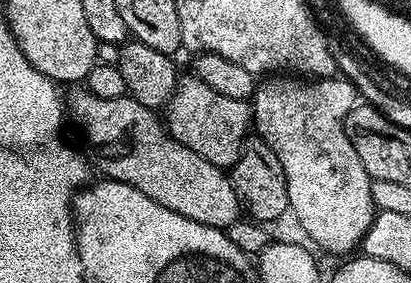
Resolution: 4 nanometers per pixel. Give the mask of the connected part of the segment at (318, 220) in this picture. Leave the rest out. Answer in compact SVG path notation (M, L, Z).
M271 76L266 80L258 83L257 89L250 99L249 105L253 115L253 130L258 137L265 140L265 144L269 144L273 148L273 152L277 152L277 160L281 160L281 168L285 172L285 180L287 181L287 191L289 192L289 200L287 205L290 213L295 213L295 218L299 221L299 226L320 246L323 250L328 250L331 254L347 254L350 255L351 249L358 247L362 243L365 232L371 227L371 222L376 216L376 208L373 204L373 196L371 195L372 179L365 172L365 164L361 164L361 156L357 156L353 144L349 144L349 136L343 127L343 121L347 113L357 104L357 95L353 84L349 84L349 80L342 76L333 78L317 78L314 80L300 80L295 76Z

